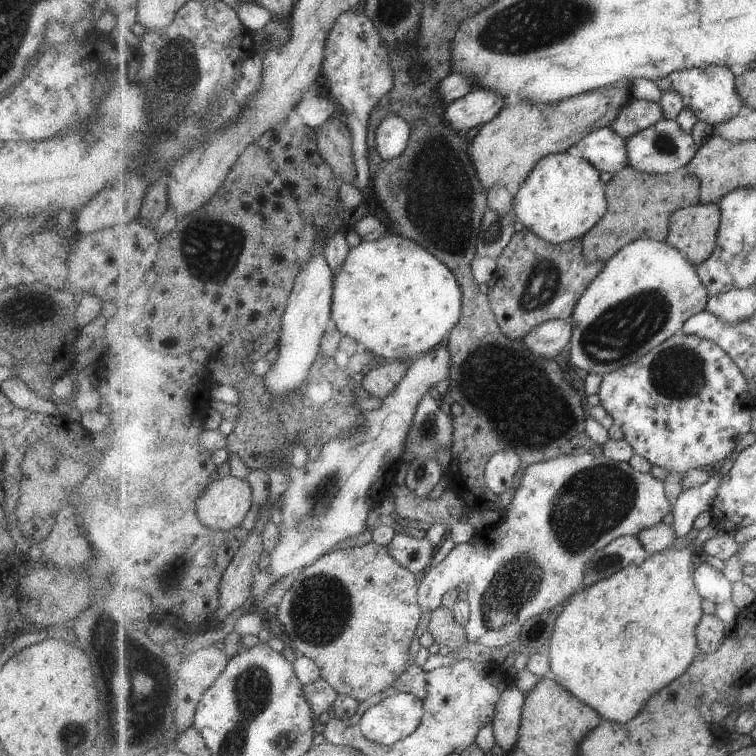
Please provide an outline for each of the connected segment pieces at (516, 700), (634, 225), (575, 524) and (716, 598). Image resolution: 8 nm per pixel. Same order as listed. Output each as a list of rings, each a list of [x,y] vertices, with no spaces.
[[[511,684],[496,704],[496,712],[492,723],[496,743],[506,754],[515,748],[519,740],[522,711],[526,700],[521,686]]]
[[[633,166],[615,174],[606,183],[608,212],[585,237],[585,260],[598,262],[613,259],[625,246],[638,239],[651,238],[666,242],[672,215],[681,208],[701,203],[701,180],[685,167],[671,173],[638,172]]]
[[[571,454],[571,456],[559,456],[555,460],[547,460],[541,462],[541,464],[533,464],[525,470],[525,476],[521,480],[521,474],[519,474],[518,482],[516,484],[517,493],[513,502],[509,504],[506,509],[506,516],[502,520],[499,520],[497,524],[488,526],[484,530],[475,532],[470,541],[465,544],[459,544],[456,548],[445,558],[444,562],[432,566],[429,573],[424,576],[424,579],[420,582],[420,595],[419,601],[422,612],[433,612],[442,606],[442,600],[446,592],[449,590],[458,589],[461,584],[468,584],[469,586],[469,602],[470,602],[470,620],[467,624],[467,636],[471,643],[481,644],[485,647],[497,648],[511,644],[515,640],[520,640],[523,624],[529,618],[546,612],[547,610],[553,610],[554,607],[564,606],[567,601],[582,589],[582,584],[585,582],[585,570],[587,570],[589,562],[597,552],[603,548],[608,547],[610,543],[618,540],[624,535],[639,535],[641,532],[651,528],[657,524],[660,524],[673,509],[672,500],[669,500],[668,493],[666,492],[664,482],[658,480],[651,474],[644,474],[638,472],[630,462],[618,462],[612,460],[610,457],[595,456],[595,454]]]
[[[703,559],[694,572],[694,580],[703,599],[708,599],[717,604],[723,601],[731,601],[733,582],[721,570],[717,570]]]

